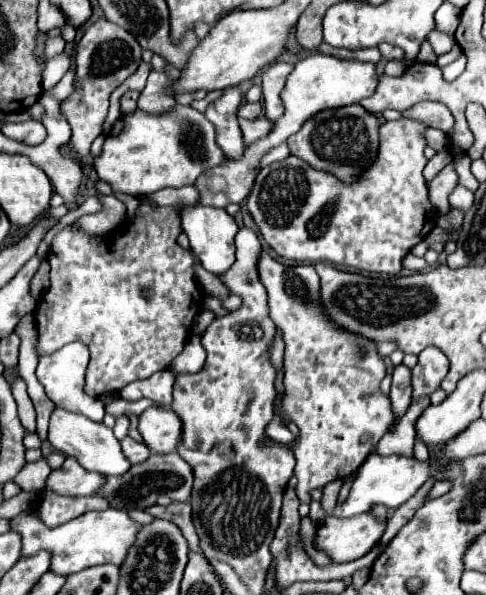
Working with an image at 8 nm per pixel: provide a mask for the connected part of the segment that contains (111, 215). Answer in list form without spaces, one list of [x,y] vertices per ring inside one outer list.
[[[96,195],[102,203],[102,211],[92,213],[92,215],[84,215],[76,221],[76,225],[80,229],[86,229],[88,233],[108,233],[110,229],[114,229],[116,225],[121,224],[126,219],[126,207],[114,195]]]

